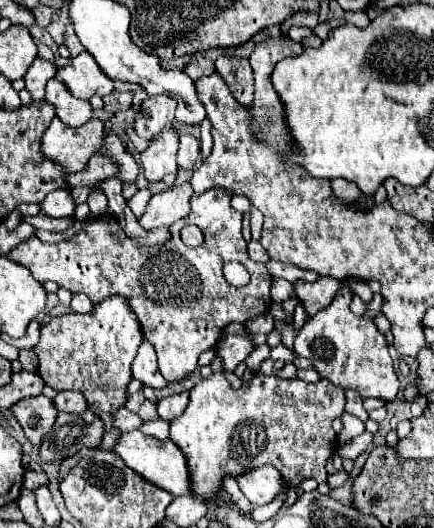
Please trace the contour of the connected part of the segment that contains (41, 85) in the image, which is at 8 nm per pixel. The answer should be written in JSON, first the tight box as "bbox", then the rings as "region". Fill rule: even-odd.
{"bbox":[23,58,57,102],"region":[[[37,58],[29,66],[29,70],[23,76],[23,80],[25,80],[25,88],[31,92],[31,96],[33,96],[35,102],[45,100],[45,84],[47,84],[49,78],[55,76],[55,72],[57,72],[55,64],[49,62],[49,60],[41,60],[41,58]]]}

